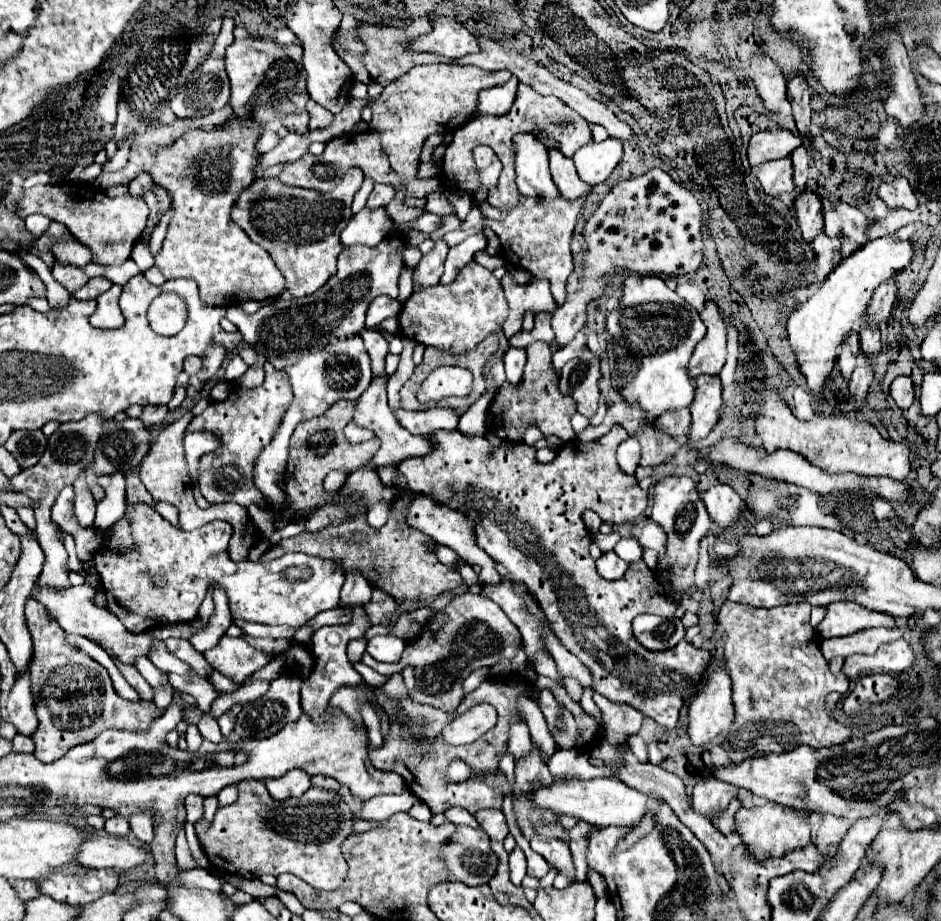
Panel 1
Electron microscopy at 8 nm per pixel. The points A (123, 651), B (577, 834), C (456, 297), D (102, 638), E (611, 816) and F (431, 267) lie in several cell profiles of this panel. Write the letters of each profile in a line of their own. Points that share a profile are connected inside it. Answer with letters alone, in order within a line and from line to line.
A D
B
C
E
F

